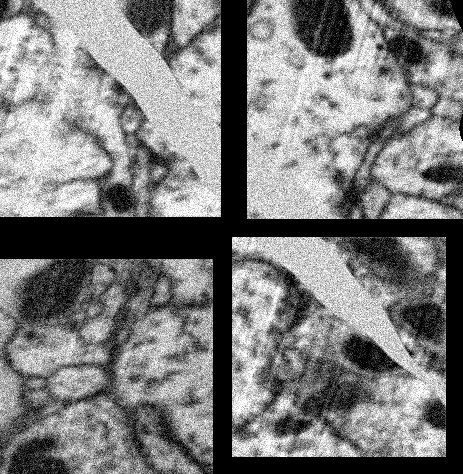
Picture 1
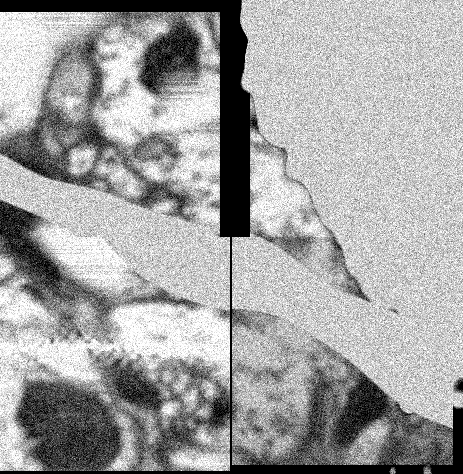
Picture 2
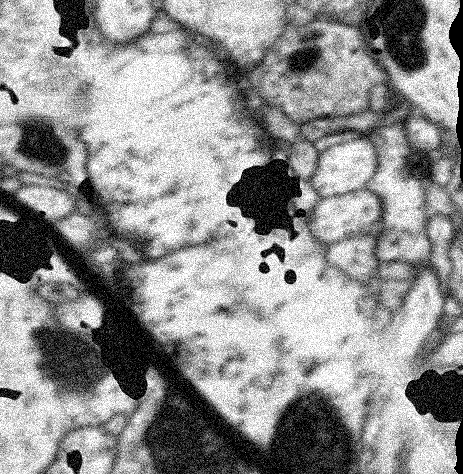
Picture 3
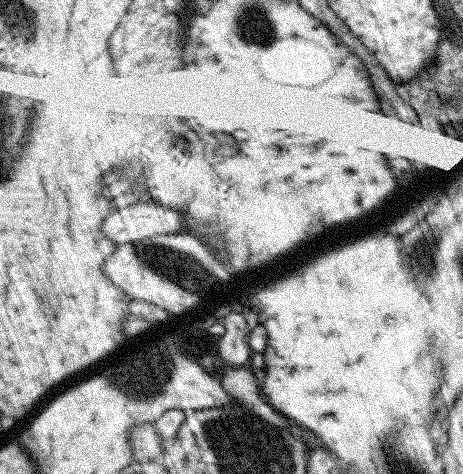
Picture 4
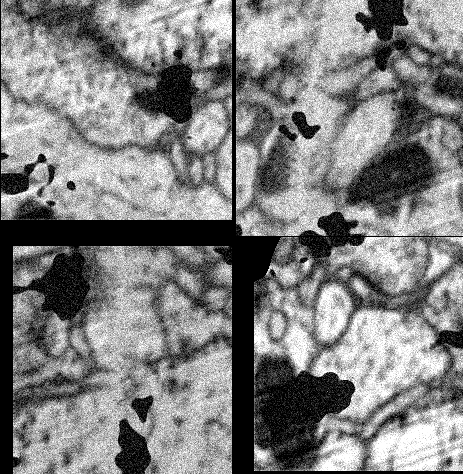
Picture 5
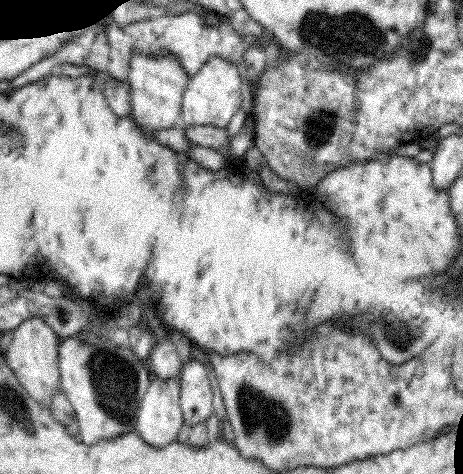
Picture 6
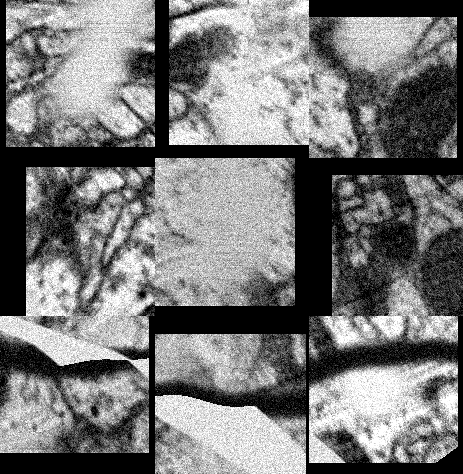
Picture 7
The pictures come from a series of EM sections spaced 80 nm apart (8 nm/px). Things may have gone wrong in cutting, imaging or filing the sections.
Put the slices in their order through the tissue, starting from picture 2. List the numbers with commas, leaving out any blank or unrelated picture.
2, 7, 4, 5, 3, 6, 1

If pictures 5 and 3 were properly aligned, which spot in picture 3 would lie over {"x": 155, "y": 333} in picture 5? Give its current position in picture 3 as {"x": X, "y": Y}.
{"x": 334, "y": 225}

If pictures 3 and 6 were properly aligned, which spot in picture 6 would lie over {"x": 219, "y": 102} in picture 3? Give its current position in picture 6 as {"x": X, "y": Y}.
{"x": 283, "y": 222}

